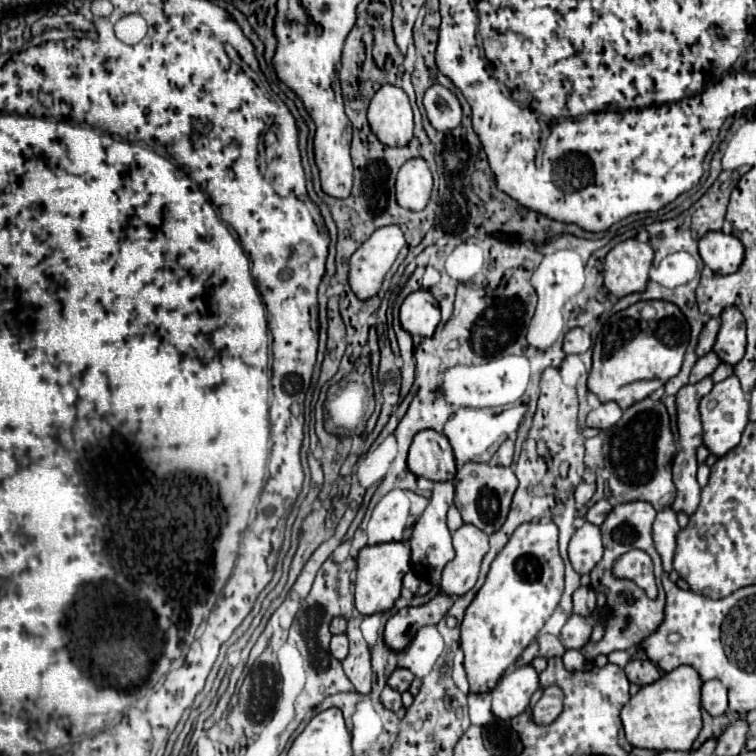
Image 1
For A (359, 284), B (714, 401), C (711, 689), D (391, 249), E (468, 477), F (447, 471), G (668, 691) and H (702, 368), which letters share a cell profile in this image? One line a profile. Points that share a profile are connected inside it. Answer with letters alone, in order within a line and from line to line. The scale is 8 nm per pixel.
A D
B
C
E
F
G
H

